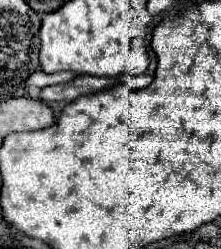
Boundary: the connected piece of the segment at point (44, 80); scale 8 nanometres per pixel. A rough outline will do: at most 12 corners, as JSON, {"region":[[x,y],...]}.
{"region":[[35,71],[26,85],[43,88],[49,85],[65,83],[76,77],[71,71],[46,74]]}

